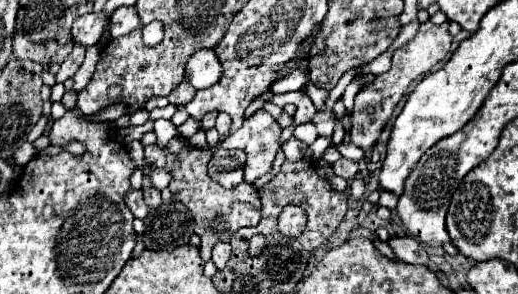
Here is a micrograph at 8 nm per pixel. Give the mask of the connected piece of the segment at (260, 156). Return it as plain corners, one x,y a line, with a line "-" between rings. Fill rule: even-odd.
259,110
243,122
243,126
221,140
223,148
241,148
247,154
245,180
253,184
273,168
273,160
281,148
281,126
267,110

